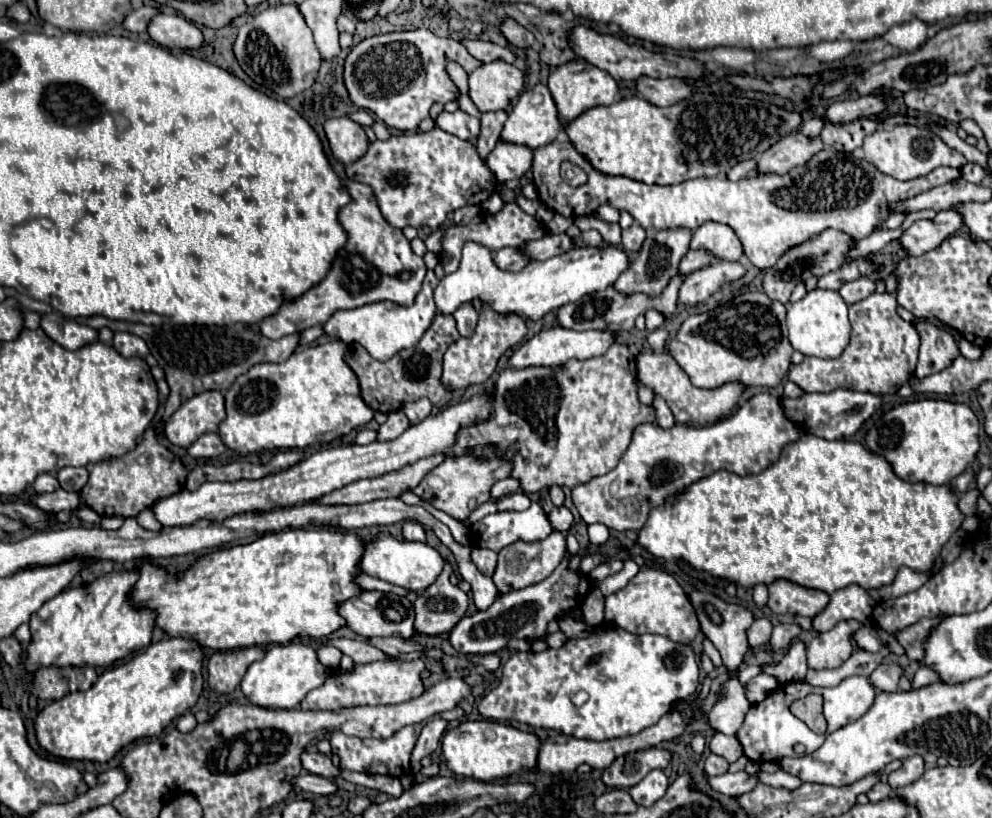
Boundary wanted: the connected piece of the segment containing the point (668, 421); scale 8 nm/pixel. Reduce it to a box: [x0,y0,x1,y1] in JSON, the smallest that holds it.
[653,396,675,428]

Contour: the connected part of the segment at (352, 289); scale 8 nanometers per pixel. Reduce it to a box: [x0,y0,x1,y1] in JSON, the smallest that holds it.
[261,180,427,340]

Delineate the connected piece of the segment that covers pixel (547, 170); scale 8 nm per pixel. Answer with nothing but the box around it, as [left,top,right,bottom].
[533,132,961,270]

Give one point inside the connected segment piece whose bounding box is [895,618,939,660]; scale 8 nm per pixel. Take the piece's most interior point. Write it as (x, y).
(911, 638)

